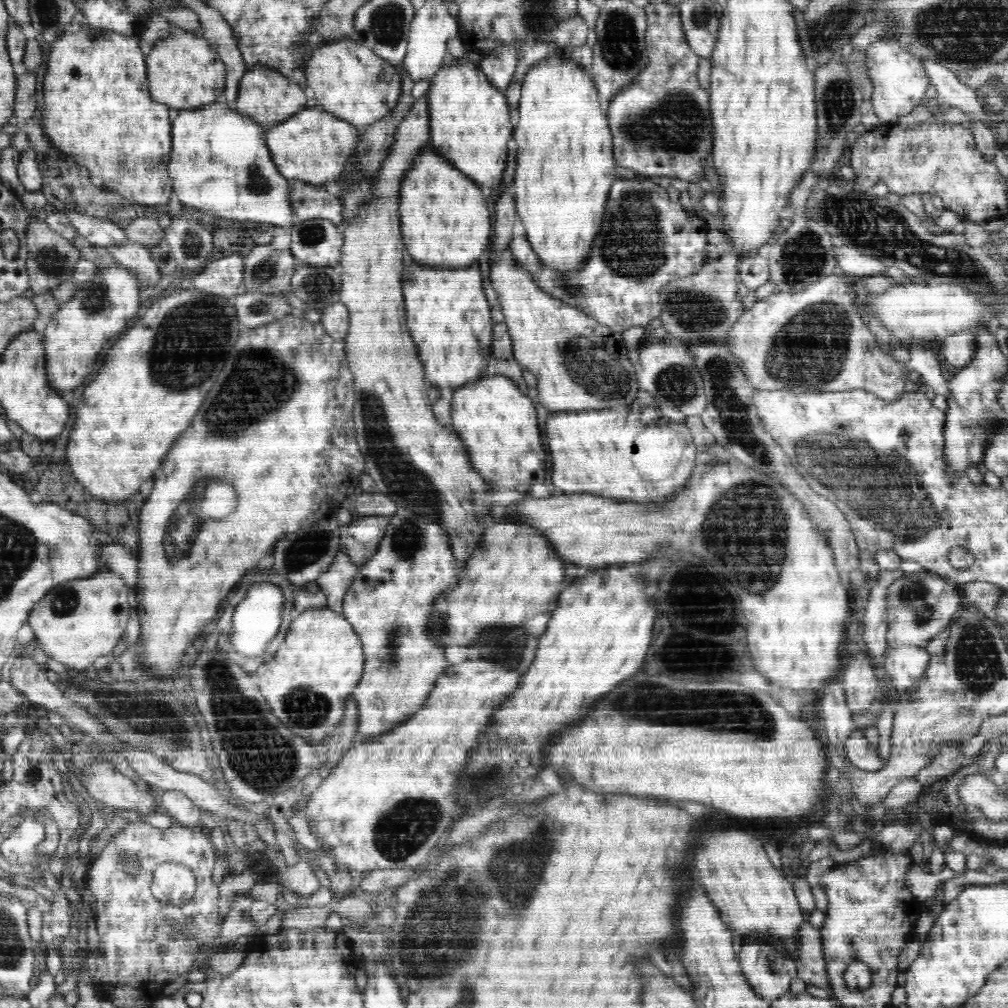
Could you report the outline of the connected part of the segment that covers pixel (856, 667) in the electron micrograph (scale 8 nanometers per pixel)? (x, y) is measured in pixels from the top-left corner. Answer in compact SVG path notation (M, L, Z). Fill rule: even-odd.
M854 652L852 660L846 663L841 682L846 690L846 704L853 714L866 713L881 694L880 674L874 668L866 652Z

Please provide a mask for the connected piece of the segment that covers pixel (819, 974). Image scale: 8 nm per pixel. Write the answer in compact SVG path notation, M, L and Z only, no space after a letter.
M806 920L801 928L800 944L797 946L797 977L804 982L810 982L818 988L828 989L825 958L823 957L823 946L820 928L814 928Z

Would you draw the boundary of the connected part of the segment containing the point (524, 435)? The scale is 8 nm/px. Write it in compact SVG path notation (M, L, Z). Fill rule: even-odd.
M495 374L469 382L453 392L451 428L458 433L474 468L496 488L514 488L528 492L536 482L546 476L546 452L540 446L540 428L536 406L518 385L504 375ZM514 478L514 480L500 480Z

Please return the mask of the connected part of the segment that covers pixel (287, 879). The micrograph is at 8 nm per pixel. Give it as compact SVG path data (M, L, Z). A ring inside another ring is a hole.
M303 860L290 867L284 867L277 876L277 882L304 898L318 892L323 883L310 868L310 864Z

